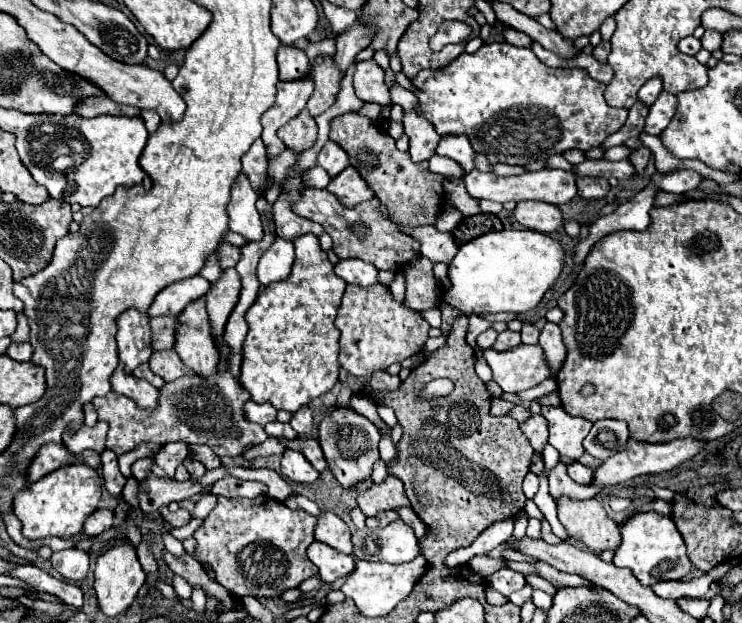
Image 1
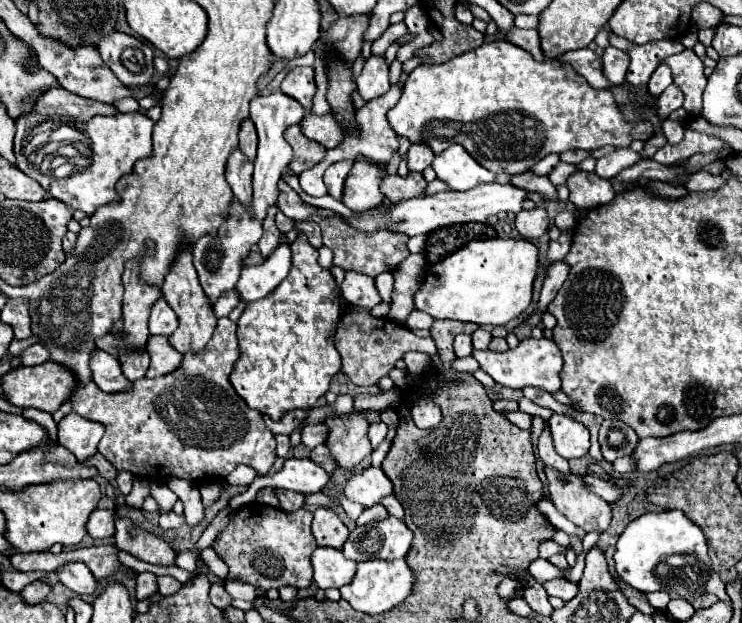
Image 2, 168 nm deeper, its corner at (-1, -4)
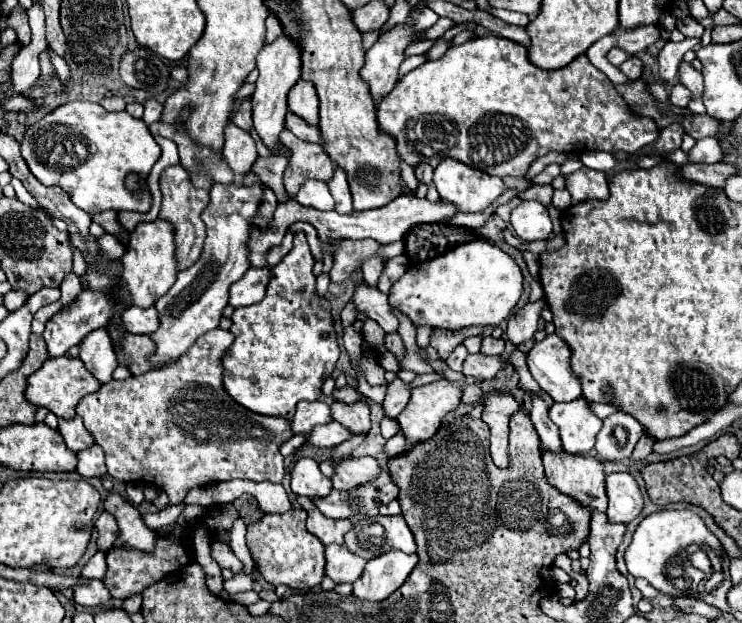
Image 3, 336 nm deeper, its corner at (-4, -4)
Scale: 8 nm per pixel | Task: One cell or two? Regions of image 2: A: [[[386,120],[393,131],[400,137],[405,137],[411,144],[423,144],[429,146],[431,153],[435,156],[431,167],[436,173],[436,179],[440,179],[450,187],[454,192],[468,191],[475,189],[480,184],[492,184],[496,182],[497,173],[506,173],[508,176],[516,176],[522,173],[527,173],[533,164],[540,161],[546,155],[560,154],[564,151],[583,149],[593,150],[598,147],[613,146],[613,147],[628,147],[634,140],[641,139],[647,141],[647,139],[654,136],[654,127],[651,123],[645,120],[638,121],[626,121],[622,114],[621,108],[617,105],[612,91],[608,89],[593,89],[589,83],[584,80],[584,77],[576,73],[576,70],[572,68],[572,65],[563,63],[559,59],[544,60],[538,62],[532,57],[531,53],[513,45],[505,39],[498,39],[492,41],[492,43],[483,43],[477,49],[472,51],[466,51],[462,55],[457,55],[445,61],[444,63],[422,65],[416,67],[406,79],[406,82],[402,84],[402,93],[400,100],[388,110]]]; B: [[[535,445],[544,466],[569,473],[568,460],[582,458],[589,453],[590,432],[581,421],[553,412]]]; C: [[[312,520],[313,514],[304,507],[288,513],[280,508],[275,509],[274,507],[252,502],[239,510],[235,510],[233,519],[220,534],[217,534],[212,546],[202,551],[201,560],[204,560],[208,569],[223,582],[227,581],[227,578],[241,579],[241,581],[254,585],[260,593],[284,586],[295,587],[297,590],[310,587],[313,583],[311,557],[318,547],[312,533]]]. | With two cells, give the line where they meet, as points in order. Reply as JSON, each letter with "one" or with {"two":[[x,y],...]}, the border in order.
{"A":{"two":[[435,156],[450,144],[458,143],[480,165],[495,174]]},"B":{"two":[[546,426],[549,428],[554,448],[567,460]]},"C":{"two":[[212,546],[213,550],[227,565],[229,577]]}}

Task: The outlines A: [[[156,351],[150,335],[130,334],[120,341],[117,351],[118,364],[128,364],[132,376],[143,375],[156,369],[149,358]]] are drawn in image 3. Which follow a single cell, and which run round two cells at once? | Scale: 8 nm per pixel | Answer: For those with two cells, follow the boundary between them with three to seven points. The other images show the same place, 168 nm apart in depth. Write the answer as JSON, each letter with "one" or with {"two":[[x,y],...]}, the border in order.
{"A":"one"}

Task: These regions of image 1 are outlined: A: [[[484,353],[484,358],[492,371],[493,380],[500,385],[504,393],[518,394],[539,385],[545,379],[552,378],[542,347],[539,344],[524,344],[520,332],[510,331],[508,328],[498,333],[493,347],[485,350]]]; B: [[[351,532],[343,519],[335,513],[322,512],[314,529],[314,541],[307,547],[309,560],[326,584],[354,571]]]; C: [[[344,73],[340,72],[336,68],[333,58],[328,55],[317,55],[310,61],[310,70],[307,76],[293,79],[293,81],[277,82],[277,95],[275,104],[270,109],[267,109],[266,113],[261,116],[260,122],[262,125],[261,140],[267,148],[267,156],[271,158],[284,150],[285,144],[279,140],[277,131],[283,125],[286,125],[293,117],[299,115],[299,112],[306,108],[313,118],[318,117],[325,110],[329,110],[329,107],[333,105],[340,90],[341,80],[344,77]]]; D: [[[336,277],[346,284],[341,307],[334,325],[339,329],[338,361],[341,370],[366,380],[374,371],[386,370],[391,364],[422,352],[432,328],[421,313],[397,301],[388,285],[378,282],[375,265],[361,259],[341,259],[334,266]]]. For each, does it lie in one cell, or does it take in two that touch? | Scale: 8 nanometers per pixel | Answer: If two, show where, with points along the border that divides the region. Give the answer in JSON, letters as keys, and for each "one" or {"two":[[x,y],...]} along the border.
{"A":{"two":[[521,341],[513,348],[507,350],[499,351],[492,348]]},"B":{"two":[[314,540],[320,540],[336,550],[351,555]]},"C":{"two":[[328,57],[312,71],[314,86],[312,93],[306,100],[306,107]]},"D":{"two":[[377,282],[367,286],[354,283],[346,284]]}}

